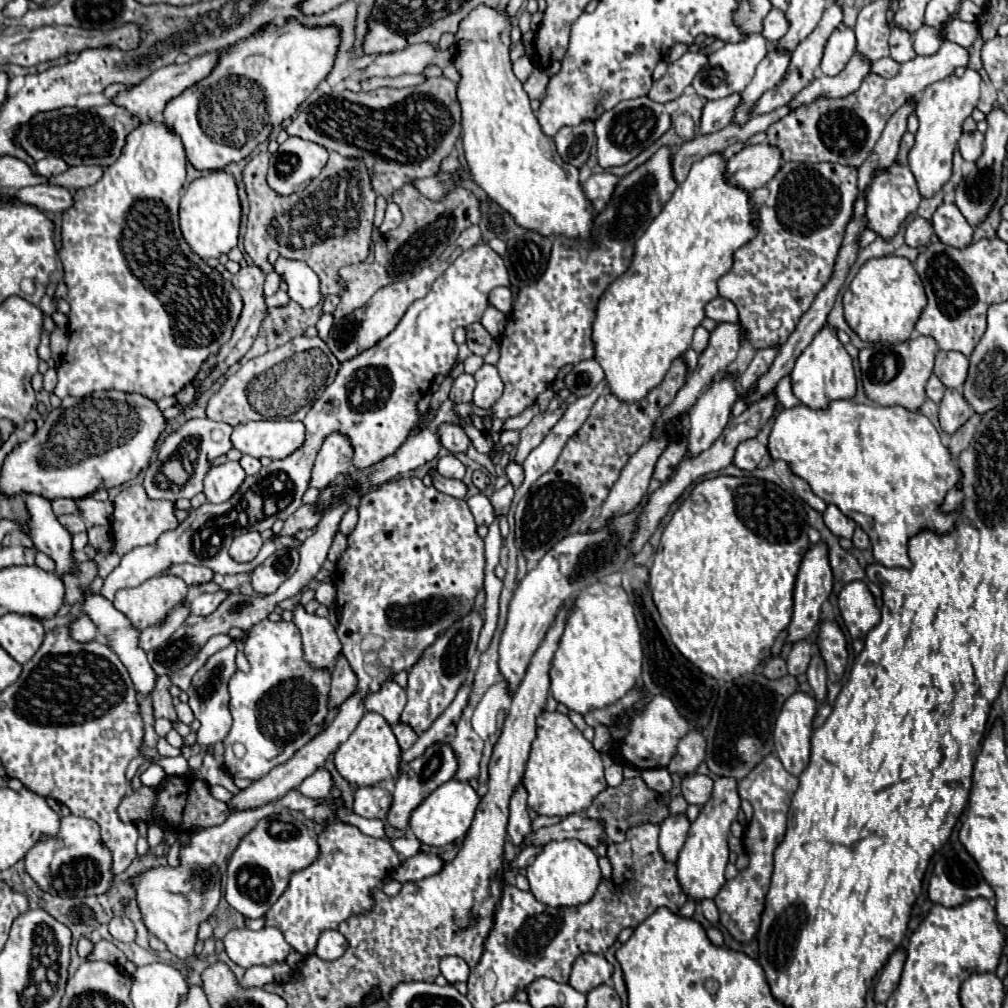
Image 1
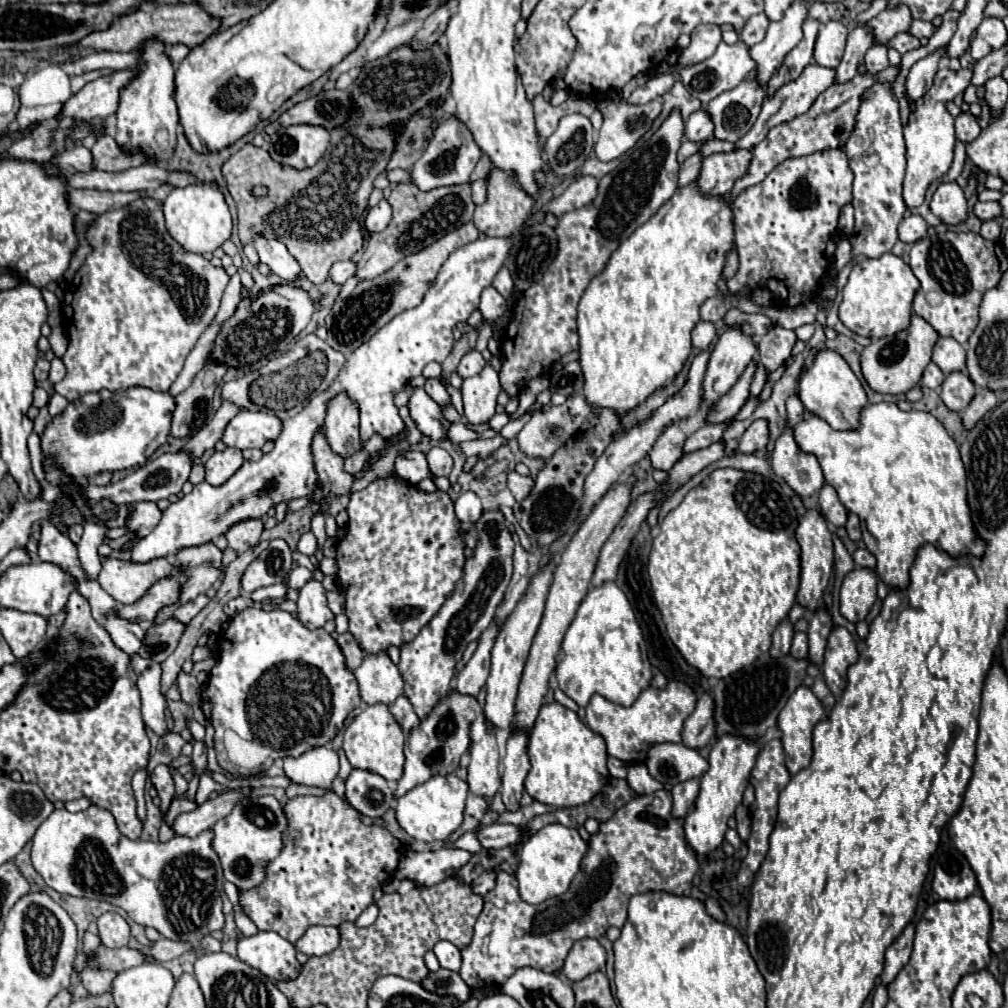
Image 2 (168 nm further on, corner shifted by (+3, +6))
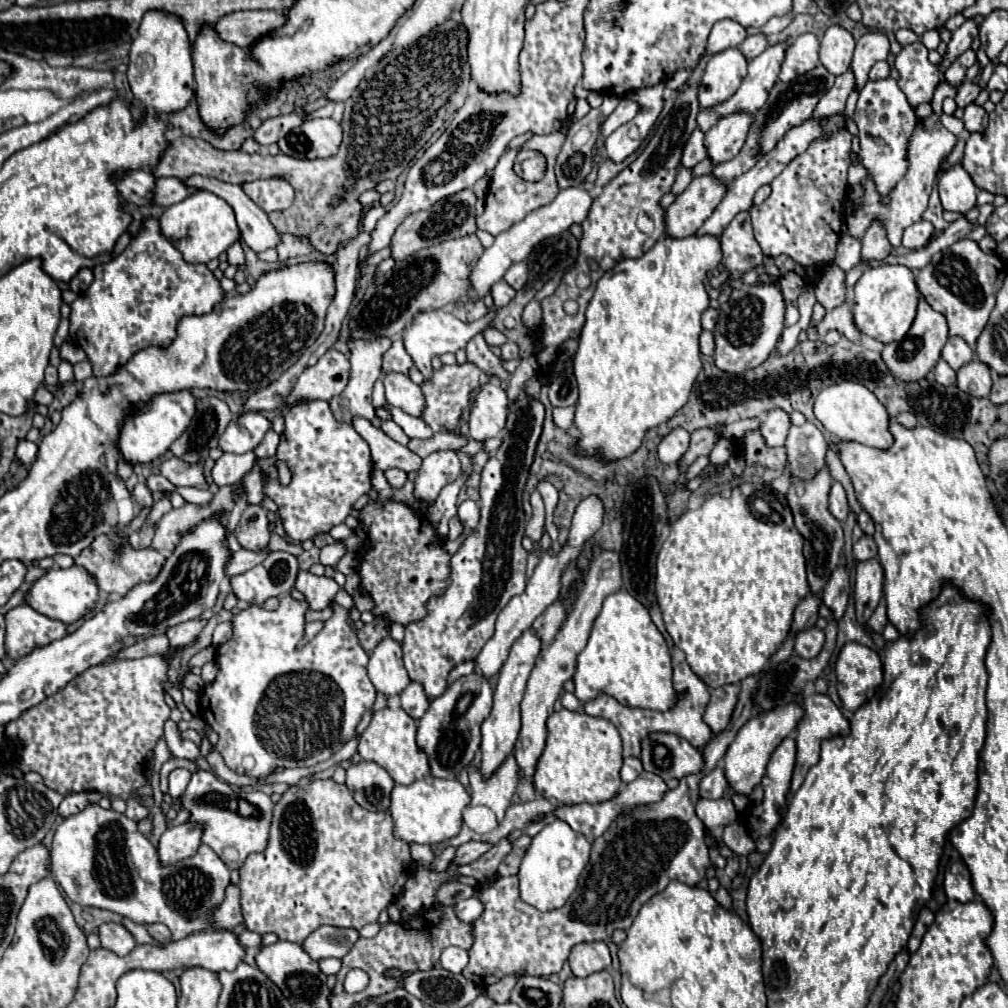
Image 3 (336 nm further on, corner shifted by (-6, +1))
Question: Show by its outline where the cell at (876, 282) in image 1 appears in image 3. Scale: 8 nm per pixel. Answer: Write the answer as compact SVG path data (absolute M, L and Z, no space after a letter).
M883 265L875 269L865 269L861 279L855 283L855 303L853 303L855 325L861 333L881 343L899 341L909 331L915 319L917 299L919 299L919 289L915 285L915 275L909 267Z

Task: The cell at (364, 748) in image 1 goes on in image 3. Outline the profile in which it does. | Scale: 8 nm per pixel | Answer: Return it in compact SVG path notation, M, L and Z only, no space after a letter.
M385 707L381 711L375 711L369 727L361 733L357 751L359 751L361 759L375 761L385 771L389 771L389 775L393 777L395 783L407 785L407 783L413 783L413 781L429 775L429 759L427 759L425 751L421 751L417 747L415 737L417 737L417 721L413 717L409 717L403 709Z

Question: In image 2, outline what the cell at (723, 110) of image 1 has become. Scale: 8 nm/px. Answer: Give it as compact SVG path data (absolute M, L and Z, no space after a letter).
M704 108L692 112L688 122L686 122L686 136L688 136L688 140L700 142L700 140L710 138L712 134L714 134L714 122L712 122L710 114Z

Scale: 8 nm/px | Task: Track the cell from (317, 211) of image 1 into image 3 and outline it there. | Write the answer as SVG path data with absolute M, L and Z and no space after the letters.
M447 19L429 35L385 55L383 61L367 73L363 85L345 101L345 117L341 121L343 143L333 157L309 161L285 153L247 155L243 151L221 151L203 139L177 137L174 132L167 153L153 173L157 177L175 175L181 179L203 175L237 185L251 179L283 177L295 187L295 205L269 215L275 231L307 235L317 251L335 255L343 239L351 239L351 235L359 233L363 207L357 203L357 197L373 189L377 181L395 179L445 123L445 107L451 105L453 97L459 97L459 91L467 91L471 79L467 43L467 29L459 21Z

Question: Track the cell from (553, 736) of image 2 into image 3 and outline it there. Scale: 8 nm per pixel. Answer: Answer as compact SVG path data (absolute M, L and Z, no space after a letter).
M561 709L551 713L547 719L547 743L535 765L533 785L537 795L555 799L563 805L597 805L611 799L619 791L623 783L619 777L621 763L621 739L611 721Z

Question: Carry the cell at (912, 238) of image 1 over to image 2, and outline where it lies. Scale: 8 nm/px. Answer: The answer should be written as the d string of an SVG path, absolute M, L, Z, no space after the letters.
M912 214L908 218L904 218L898 226L898 236L902 242L916 242L916 240L922 240L928 232L928 224L924 222L922 216L918 214Z

